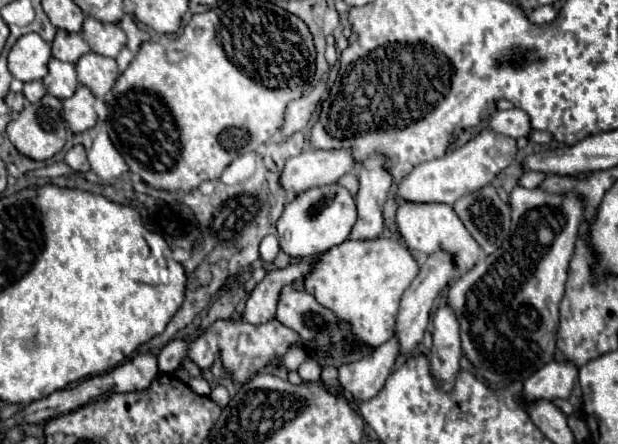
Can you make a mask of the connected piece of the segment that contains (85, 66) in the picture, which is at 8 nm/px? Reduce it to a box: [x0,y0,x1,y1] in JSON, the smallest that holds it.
[75,52,119,98]

